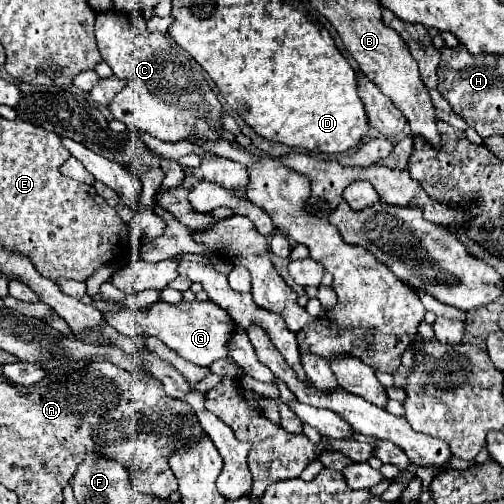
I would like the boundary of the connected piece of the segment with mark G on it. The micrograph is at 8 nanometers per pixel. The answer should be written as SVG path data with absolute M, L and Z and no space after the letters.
M157 301L155 305L151 305L151 309L119 309L103 313L103 321L107 321L107 325L111 325L117 333L125 337L157 337L179 357L201 367L229 357L227 343L233 335L231 317L213 301L181 301L175 305Z

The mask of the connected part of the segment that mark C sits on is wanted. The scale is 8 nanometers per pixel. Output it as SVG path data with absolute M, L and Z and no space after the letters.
M119 11L99 13L95 21L95 35L103 61L113 69L113 73L119 79L125 81L125 87L113 97L109 105L109 111L117 121L125 123L127 127L137 127L169 143L187 141L193 137L203 141L223 139L219 135L219 129L223 129L223 121L221 121L223 103L209 87L205 79L205 71L199 67L199 63L185 49L181 49L171 37L165 37L163 33L149 33L145 27L145 19L141 15L119 13Z

